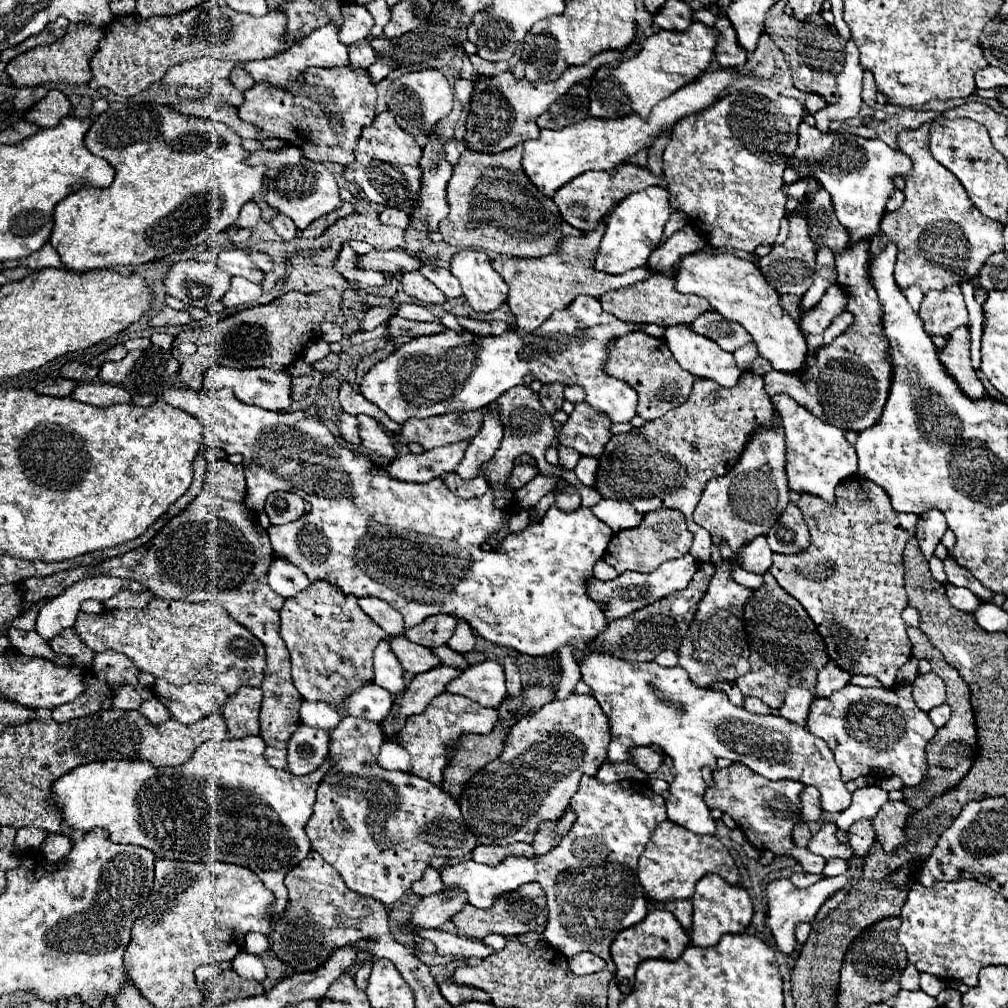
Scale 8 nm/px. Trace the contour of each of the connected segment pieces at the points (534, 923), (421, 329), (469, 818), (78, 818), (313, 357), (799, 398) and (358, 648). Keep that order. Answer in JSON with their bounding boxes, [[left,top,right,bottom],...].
[[451,884,547,938],[387,316,445,338],[459,694,609,846],[53,736,331,912],[303,340,329,364],[763,242,893,432],[281,582,387,706]]

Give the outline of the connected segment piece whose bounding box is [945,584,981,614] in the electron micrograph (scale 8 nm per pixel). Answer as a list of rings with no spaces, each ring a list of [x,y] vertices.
[[[945,584],[945,588],[947,588],[947,594],[949,594],[949,602],[957,610],[965,610],[965,612],[973,614],[981,606],[981,602],[973,596],[973,592],[959,588],[959,586],[953,586],[953,584]]]

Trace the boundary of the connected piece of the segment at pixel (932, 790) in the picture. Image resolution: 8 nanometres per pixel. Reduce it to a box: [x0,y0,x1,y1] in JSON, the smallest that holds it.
[903,628,977,810]

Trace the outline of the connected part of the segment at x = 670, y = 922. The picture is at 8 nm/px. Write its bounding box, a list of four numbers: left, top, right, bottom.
[611,908,689,982]

